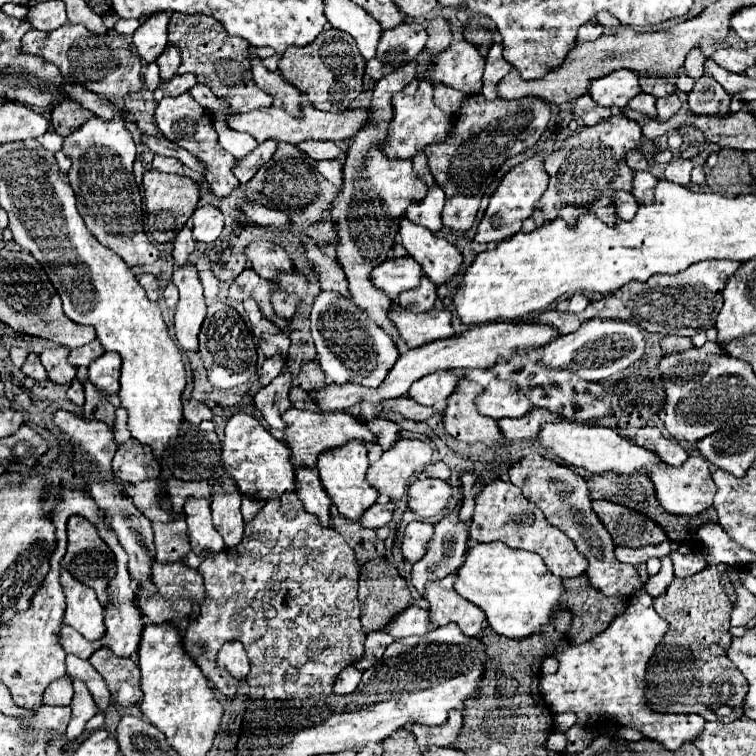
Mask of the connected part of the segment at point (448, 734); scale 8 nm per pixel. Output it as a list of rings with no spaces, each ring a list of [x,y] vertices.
[[[454,710],[448,716],[446,724],[434,726],[434,728],[414,724],[412,734],[420,746],[450,746],[458,738],[460,728],[462,728],[462,714],[458,710]]]

